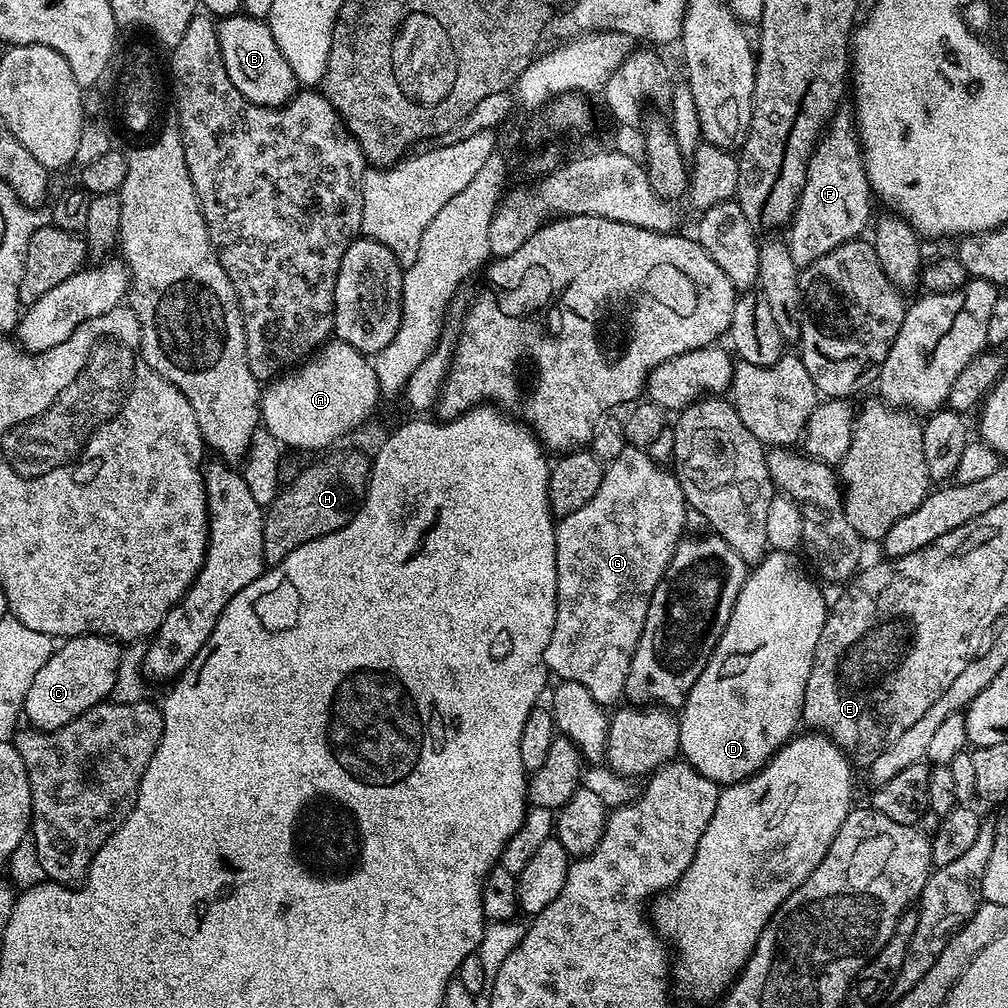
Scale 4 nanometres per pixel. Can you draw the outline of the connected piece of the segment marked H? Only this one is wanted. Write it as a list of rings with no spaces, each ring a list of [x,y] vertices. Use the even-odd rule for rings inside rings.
[[[352,448],[346,449],[345,452],[331,452],[332,451],[329,451],[327,454],[324,454],[329,454],[329,456],[324,456],[321,460],[314,461],[313,464],[301,474],[301,476],[294,477],[289,484],[287,481],[287,483],[281,487],[280,491],[276,493],[276,497],[273,498],[271,504],[267,505],[264,513],[264,529],[262,530],[262,554],[264,555],[265,565],[271,566],[278,562],[282,562],[287,556],[294,554],[294,550],[298,550],[298,546],[306,546],[306,542],[317,540],[326,534],[334,534],[338,530],[342,530],[342,526],[346,526],[352,521],[354,514],[360,508],[361,504],[364,503],[368,494],[368,479],[370,478],[370,470],[372,469],[371,459],[369,459],[367,455],[364,457],[362,453],[355,452]]]

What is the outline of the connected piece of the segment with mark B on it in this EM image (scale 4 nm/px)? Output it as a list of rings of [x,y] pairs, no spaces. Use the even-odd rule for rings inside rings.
[[[243,14],[223,17],[217,21],[216,33],[226,72],[234,86],[238,87],[238,92],[248,101],[267,108],[278,108],[296,95],[300,85],[264,20]]]

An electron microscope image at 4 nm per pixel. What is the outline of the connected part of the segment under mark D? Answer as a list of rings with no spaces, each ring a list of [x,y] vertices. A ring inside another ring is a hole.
[[[769,551],[768,555],[749,571],[744,579],[742,590],[734,602],[734,610],[730,614],[730,622],[726,622],[726,630],[722,638],[718,638],[718,646],[712,651],[712,656],[706,662],[702,674],[698,674],[698,682],[690,690],[686,698],[682,711],[679,713],[680,721],[680,750],[679,755],[688,761],[694,770],[706,778],[710,778],[714,783],[727,786],[736,784],[739,780],[750,778],[758,769],[767,764],[768,759],[775,754],[783,744],[788,743],[793,736],[797,735],[802,724],[802,713],[804,711],[804,695],[806,694],[806,682],[810,678],[810,666],[814,662],[814,650],[818,646],[818,638],[822,634],[822,626],[826,622],[830,611],[829,601],[824,601],[824,596],[820,593],[821,585],[810,575],[809,569],[804,569],[800,565],[801,557],[790,552]]]

